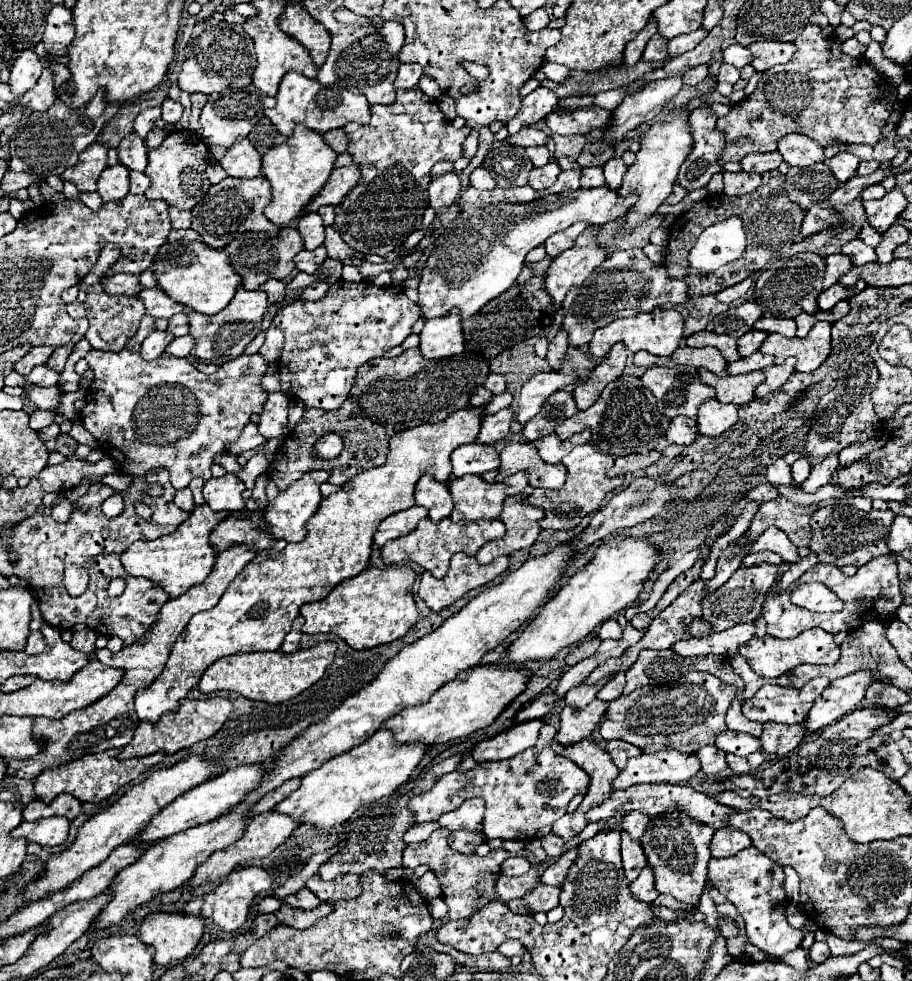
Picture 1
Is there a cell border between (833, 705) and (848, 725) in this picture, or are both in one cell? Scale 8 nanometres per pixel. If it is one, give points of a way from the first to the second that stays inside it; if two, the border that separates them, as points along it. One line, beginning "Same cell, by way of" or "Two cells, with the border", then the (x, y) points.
Two cells, with the border (817, 734), (818, 731), (840, 720), (843, 716), (859, 707)

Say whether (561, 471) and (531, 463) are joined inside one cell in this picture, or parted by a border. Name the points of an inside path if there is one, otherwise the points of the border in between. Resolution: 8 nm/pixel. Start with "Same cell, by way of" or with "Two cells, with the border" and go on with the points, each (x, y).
Same cell, by way of (546, 469)

